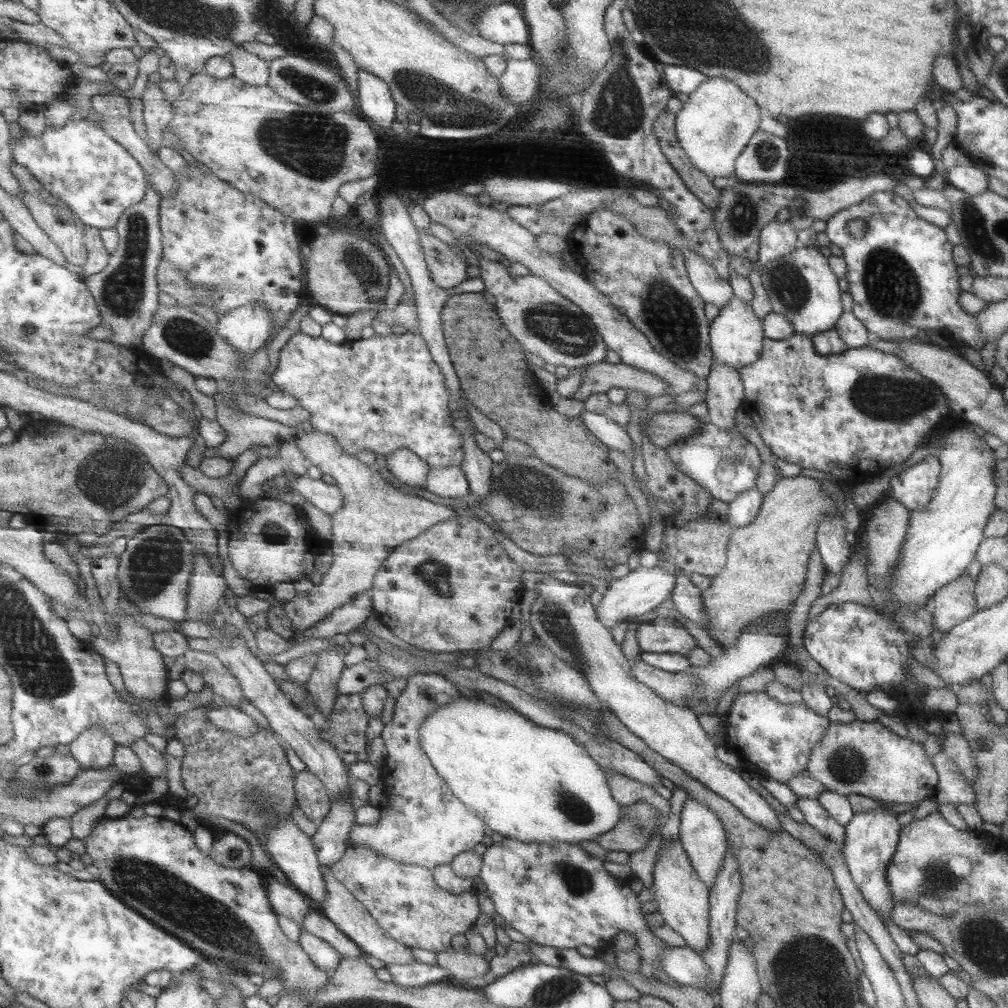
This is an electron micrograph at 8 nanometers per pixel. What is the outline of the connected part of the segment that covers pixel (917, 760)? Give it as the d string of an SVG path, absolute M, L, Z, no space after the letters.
M876 720L831 721L811 750L805 771L813 780L820 782L825 791L841 796L861 794L891 804L911 804L933 797L938 782L938 774L922 744L901 738Z

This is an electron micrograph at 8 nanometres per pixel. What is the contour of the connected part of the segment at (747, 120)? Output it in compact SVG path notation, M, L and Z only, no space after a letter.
M706 77L706 79L691 93L684 102L674 119L674 130L685 156L689 158L693 168L703 172L710 181L713 178L727 178L734 174L735 158L745 148L751 135L758 130L762 110L752 98L737 88L731 80L721 77Z

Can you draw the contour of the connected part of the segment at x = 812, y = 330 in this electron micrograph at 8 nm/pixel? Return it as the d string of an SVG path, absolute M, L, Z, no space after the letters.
M797 246L791 253L767 262L761 268L761 286L767 292L771 311L785 316L797 334L811 336L823 330L834 328L841 316L841 290L837 277L829 269L827 257L820 250L811 247Z

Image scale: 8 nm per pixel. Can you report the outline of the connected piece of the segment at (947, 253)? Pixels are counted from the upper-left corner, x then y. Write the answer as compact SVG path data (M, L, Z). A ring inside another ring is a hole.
M872 192L867 198L854 205L843 207L827 219L825 230L831 244L840 248L846 265L845 278L848 281L848 292L852 296L852 313L869 331L882 340L903 341L919 338L926 330L947 330L955 339L963 340L973 350L981 351L983 342L979 336L977 318L964 312L958 304L959 275L951 256L953 245L947 240L945 232L919 218L908 202L895 192ZM853 218L865 222L865 231L861 237L847 234L845 224Z

